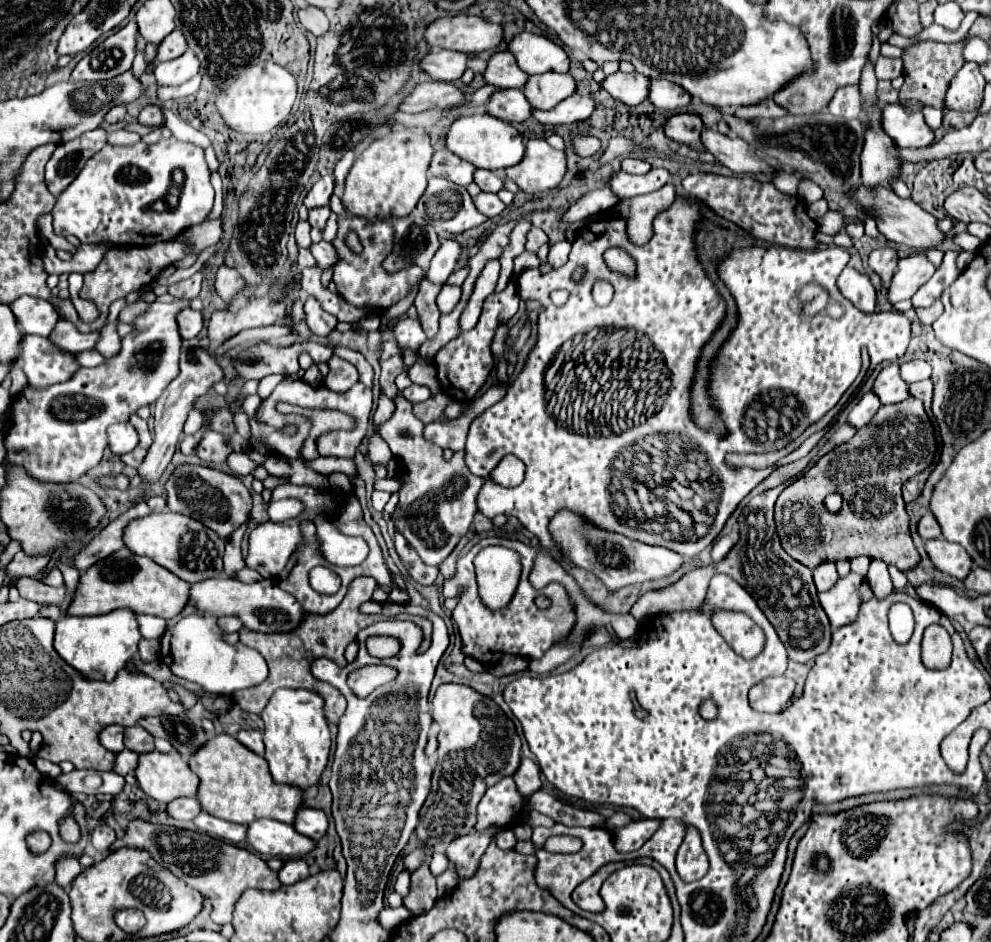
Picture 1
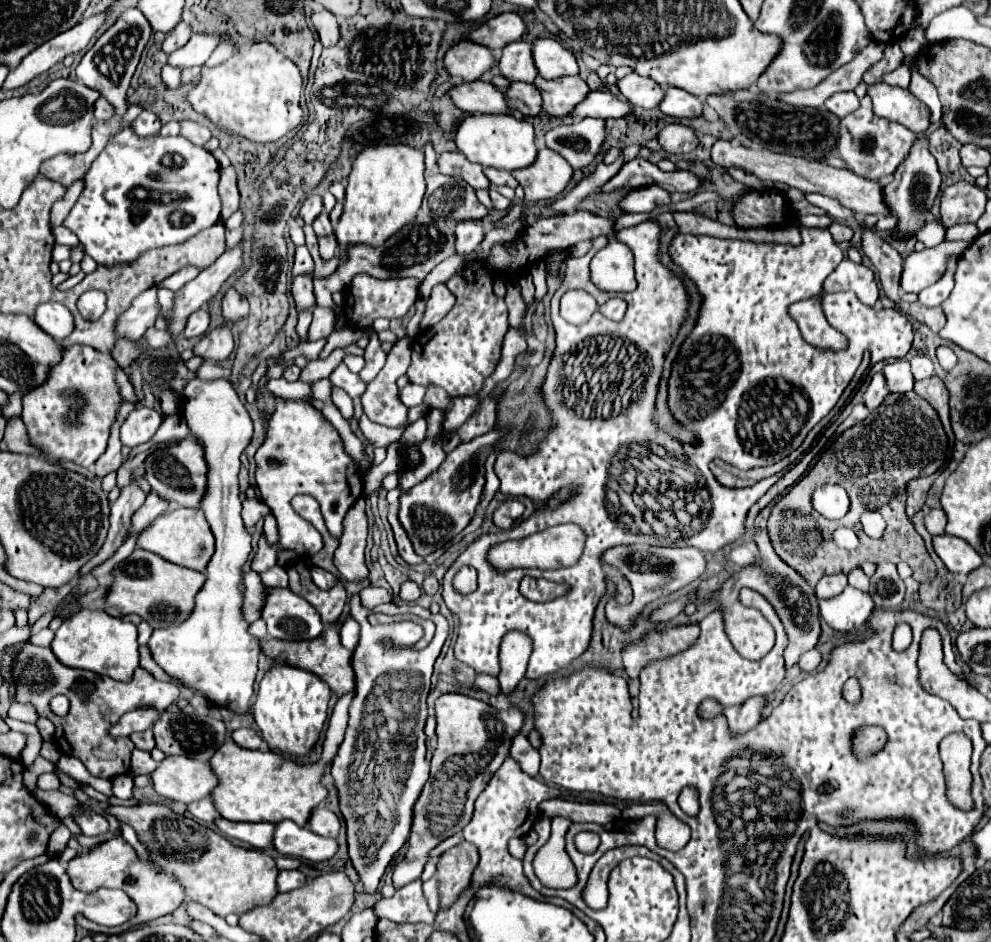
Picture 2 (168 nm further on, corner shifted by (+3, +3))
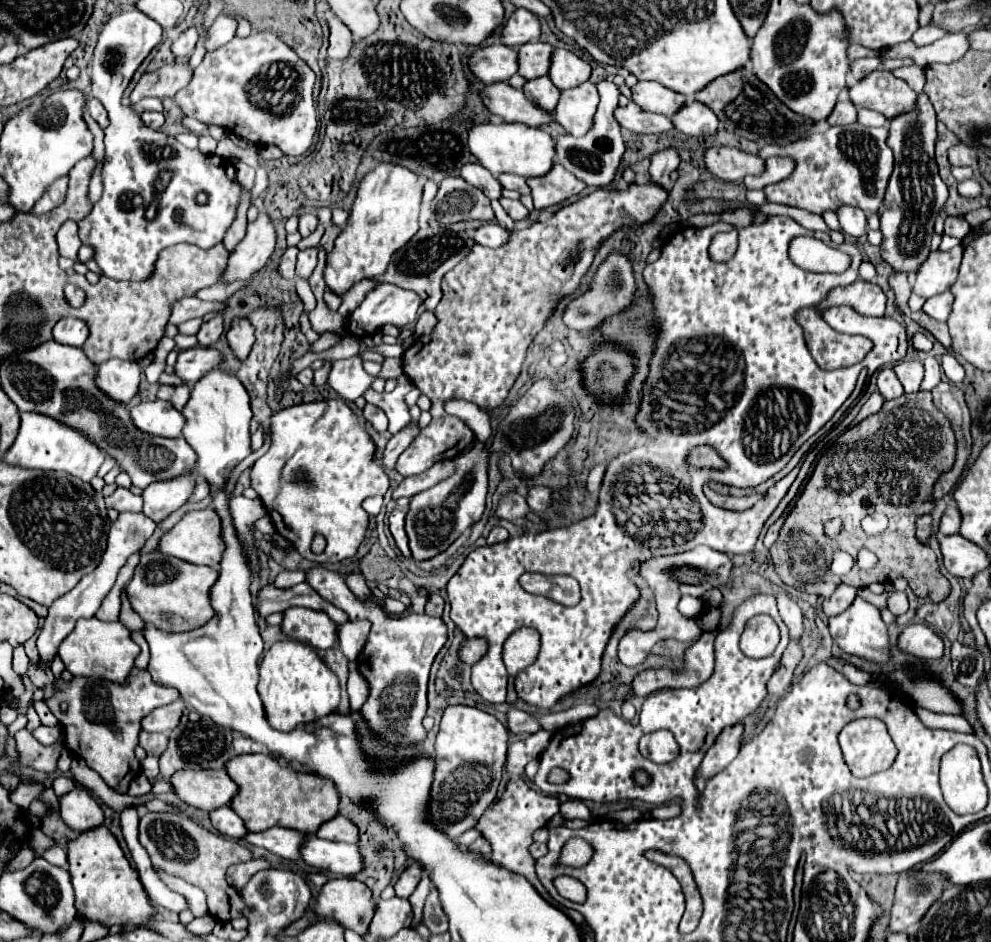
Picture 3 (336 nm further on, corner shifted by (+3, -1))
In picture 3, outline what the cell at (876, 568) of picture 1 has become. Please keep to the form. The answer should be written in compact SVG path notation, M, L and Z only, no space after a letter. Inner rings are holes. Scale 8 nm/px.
M892 586L888 588L888 610L896 616L904 614L908 610L908 596L906 592L900 592L900 590L894 590Z

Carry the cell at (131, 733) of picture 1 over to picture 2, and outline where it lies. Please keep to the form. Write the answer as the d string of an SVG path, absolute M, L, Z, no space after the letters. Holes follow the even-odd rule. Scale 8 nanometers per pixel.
M146 730L146 732L134 732L134 736L130 736L130 740L132 740L134 746L140 748L140 750L150 752L150 750L154 748L154 734L152 734L152 730Z

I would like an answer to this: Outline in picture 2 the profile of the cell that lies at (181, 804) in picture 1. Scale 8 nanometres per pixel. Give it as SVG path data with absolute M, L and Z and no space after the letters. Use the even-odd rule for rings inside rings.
M212 798L198 800L198 802L190 804L190 806L188 806L188 812L192 814L192 818L202 820L204 824L214 824L214 822L220 818L220 814L218 814L218 812L216 812L216 808L214 808Z

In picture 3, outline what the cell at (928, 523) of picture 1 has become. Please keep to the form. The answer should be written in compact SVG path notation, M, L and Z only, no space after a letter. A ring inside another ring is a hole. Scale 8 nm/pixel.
M950 502L946 506L946 512L940 518L940 526L938 526L938 534L940 536L948 536L948 534L958 534L960 528L960 512L956 508L954 502Z

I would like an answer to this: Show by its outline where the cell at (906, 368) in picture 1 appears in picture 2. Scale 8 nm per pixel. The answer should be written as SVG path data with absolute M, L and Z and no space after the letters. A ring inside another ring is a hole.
M916 356L910 360L910 364L912 364L912 372L914 372L916 380L924 380L934 374L934 366L928 356Z

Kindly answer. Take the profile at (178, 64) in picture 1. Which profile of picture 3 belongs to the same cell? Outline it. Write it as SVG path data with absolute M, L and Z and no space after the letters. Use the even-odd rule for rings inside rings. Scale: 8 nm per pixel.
M218 16L214 20L214 24L208 28L206 32L206 40L204 40L204 48L206 52L212 52L214 48L220 48L222 44L230 42L234 38L236 32L236 20L228 18L228 16Z

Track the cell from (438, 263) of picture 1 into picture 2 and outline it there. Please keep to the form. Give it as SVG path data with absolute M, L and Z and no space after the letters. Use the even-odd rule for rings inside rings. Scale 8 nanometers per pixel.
M460 222L456 226L458 234L458 254L474 252L484 240L484 228L478 222Z

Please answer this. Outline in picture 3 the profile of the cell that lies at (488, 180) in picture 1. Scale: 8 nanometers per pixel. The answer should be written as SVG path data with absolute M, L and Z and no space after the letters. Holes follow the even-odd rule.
M500 174L498 176L500 184L508 190L518 190L518 192L528 192L528 186L526 186L526 178L522 176L516 176L516 174Z

